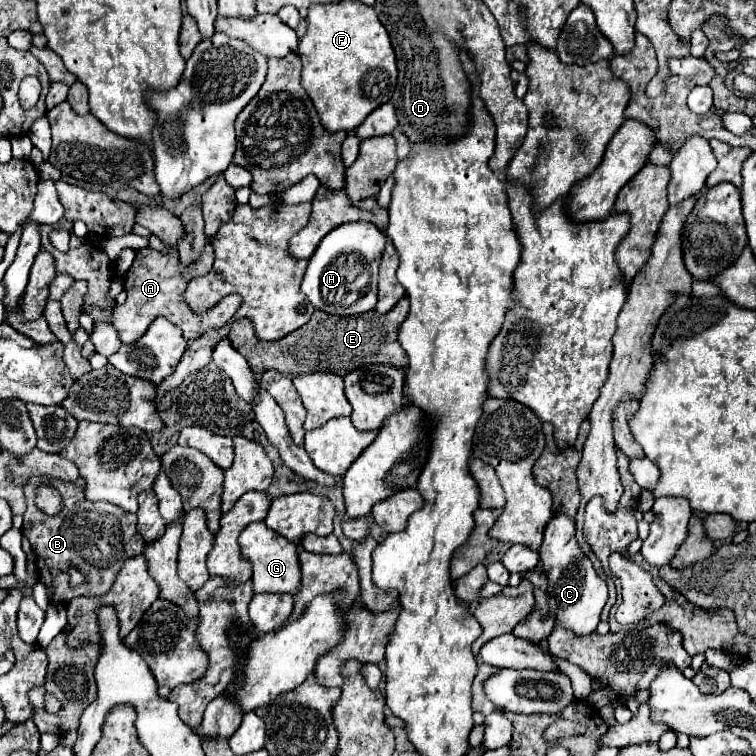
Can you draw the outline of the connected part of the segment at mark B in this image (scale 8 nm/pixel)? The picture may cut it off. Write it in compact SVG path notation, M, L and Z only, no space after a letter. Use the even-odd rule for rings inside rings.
M31 477L28 482L25 482L25 498L27 498L27 512L23 516L23 534L29 538L31 546L33 546L33 552L37 556L37 562L39 562L39 580L47 586L47 596L51 602L69 602L71 598L75 596L103 596L109 592L117 572L121 570L121 566L133 558L133 556L139 556L143 554L145 550L145 542L141 538L141 534L137 532L135 524L137 524L137 518L135 514L129 514L113 504L107 504L107 502L89 502L85 499L84 495L85 481L82 477L76 482L61 482L57 478L48 477ZM44 482L55 486L61 496L63 496L63 502L65 502L65 508L61 510L61 514L57 516L45 516L43 512L37 510L35 506L35 486ZM69 568L75 568L75 570L81 570L85 574L85 582L81 586L71 586L69 582Z

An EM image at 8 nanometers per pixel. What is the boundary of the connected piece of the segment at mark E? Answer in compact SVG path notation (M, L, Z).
M407 294L393 306L391 312L377 314L375 310L371 310L365 312L365 318L331 316L327 312L315 310L305 326L275 342L261 342L259 338L255 338L251 322L247 318L241 318L231 324L229 342L235 350L239 350L239 354L247 358L251 370L257 374L265 370L279 370L285 376L299 376L317 370L317 372L333 372L337 376L345 376L367 364L391 364L405 370L407 358L405 358L405 350L401 350L401 344L397 342L397 334L407 314L409 314Z

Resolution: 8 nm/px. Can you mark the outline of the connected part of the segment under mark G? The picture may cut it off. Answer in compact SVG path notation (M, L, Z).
M251 522L239 536L241 554L253 566L253 592L273 592L273 594L295 594L301 584L301 570L297 562L297 546L285 540L275 530L269 530L265 522Z

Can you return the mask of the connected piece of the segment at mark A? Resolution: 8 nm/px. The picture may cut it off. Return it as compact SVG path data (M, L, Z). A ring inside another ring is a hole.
M207 244L205 250L201 252L201 258L197 262L191 262L189 266L181 264L175 246L167 246L167 254L153 250L153 248L139 250L133 266L129 268L129 272L125 276L127 300L125 300L125 304L117 304L115 314L113 314L113 322L111 322L115 326L121 342L131 344L131 342L139 340L157 316L163 316L171 324L179 326L183 330L183 338L187 342L193 342L195 338L199 338L201 334L205 334L211 328L221 328L241 306L239 294L227 296L217 306L203 310L203 312L189 310L189 306L185 306L185 300L183 300L183 294L185 294L189 280L195 278L195 276L203 276L205 272L211 270L211 266L213 266L213 246L211 244Z

